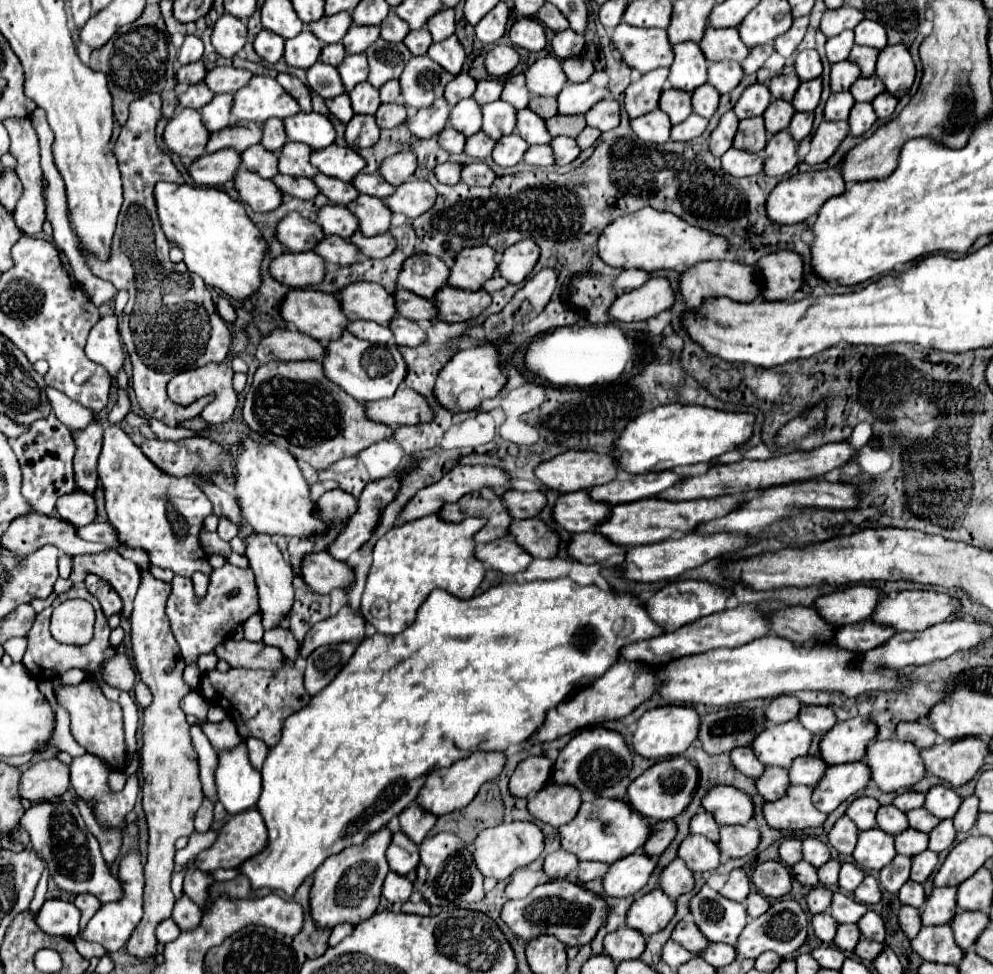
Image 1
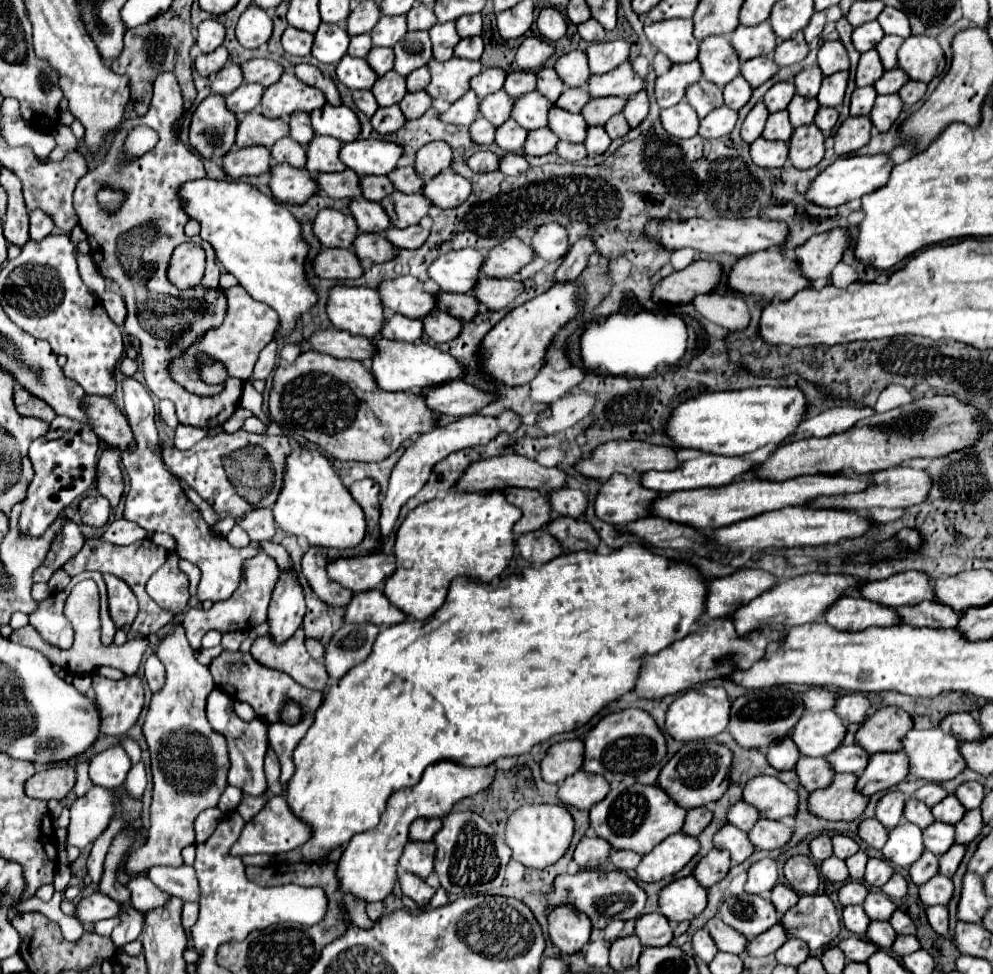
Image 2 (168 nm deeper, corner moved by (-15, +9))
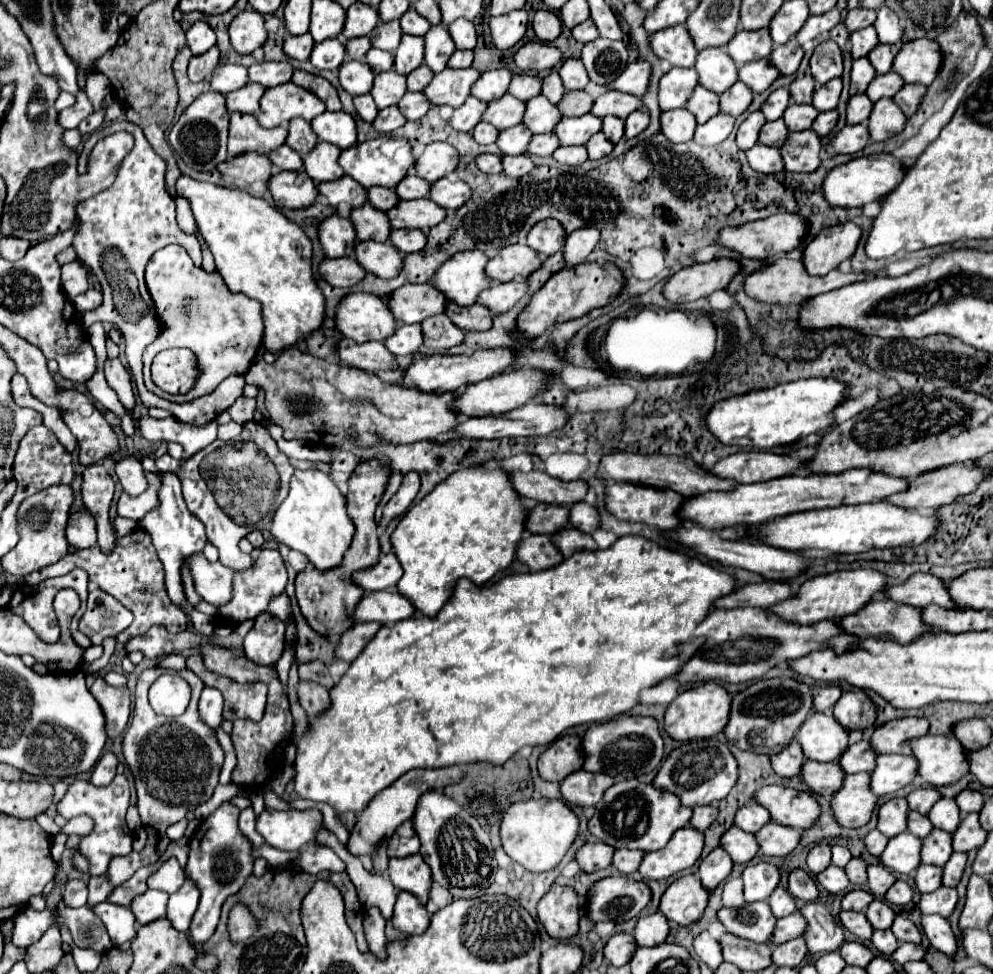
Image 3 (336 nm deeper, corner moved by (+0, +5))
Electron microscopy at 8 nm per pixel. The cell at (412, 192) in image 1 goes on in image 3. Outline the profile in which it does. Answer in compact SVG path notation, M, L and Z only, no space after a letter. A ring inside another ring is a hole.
M443 177L437 183L433 183L429 199L449 211L465 205L469 201L469 195L471 195L471 187L465 181L461 179L453 181L449 177Z

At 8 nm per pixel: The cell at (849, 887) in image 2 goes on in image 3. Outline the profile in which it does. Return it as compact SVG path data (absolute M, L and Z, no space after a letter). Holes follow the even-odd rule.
M851 889L841 901L843 909L851 909L851 911L865 911L869 903L873 903L873 895L865 889Z

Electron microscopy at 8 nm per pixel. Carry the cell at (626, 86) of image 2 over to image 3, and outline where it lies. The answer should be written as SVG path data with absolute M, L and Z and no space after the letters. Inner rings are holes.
M631 63L627 69L605 89L617 89L617 91L627 91L633 95L645 95L649 89L649 79L651 79L651 63Z

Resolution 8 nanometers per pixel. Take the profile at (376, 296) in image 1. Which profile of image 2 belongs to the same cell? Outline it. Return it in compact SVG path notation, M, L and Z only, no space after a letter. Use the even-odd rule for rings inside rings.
M416 277L386 279L378 287L384 309L392 309L410 319L422 319L434 309L434 295L424 291L422 281Z

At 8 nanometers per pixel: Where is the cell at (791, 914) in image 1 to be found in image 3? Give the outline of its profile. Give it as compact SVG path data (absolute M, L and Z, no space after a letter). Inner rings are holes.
M807 903L801 909L801 915L807 919L809 927L803 935L811 953L831 953L839 951L845 943L843 927L831 917L831 913L821 903Z

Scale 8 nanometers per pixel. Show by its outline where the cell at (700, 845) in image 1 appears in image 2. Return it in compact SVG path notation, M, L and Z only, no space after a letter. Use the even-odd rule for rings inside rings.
M724 825L714 835L714 849L726 849L732 863L742 863L752 855L754 845L748 841L748 835L744 831L736 829L734 825Z

